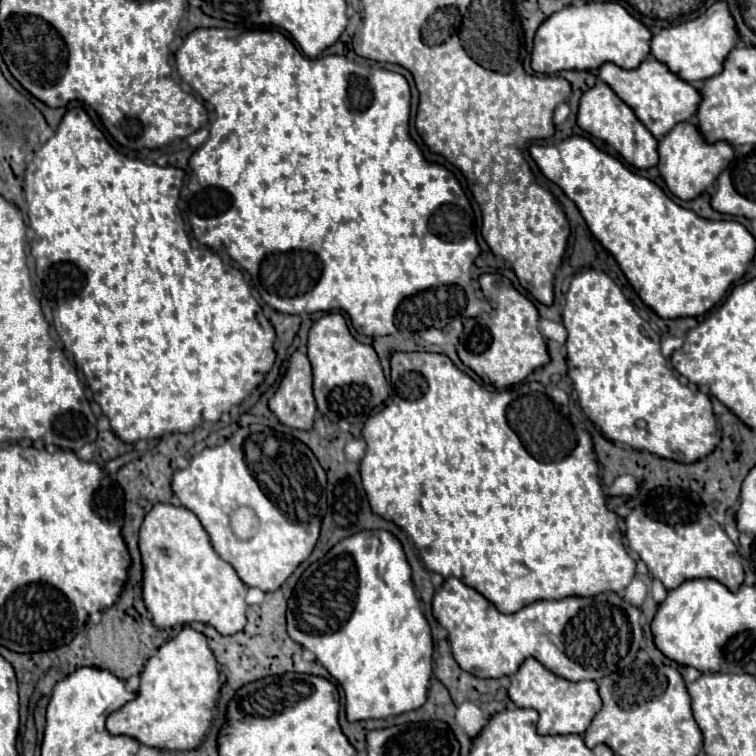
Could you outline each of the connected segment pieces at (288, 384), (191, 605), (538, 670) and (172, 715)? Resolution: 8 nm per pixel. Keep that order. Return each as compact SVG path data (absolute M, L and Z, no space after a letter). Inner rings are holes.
M295 351L289 359L287 373L281 379L277 393L269 401L269 409L287 427L311 429L317 411L311 387L313 387L311 363L305 353Z
M157 503L145 515L139 529L139 549L143 557L143 601L159 629L177 623L203 621L221 635L233 635L245 627L247 585L235 569L223 561L199 523L197 515L185 507Z
M529 657L523 661L519 671L511 677L509 697L517 707L529 707L539 713L539 733L541 735L583 735L601 709L601 697L597 693L595 681L567 681L545 669L537 659Z
M185 627L177 637L161 645L157 655L145 663L137 697L107 719L107 731L135 737L139 743L157 749L195 749L203 743L219 697L221 679L217 659L209 649L205 635Z

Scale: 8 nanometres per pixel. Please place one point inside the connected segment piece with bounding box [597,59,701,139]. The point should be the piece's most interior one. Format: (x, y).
(660, 98)

